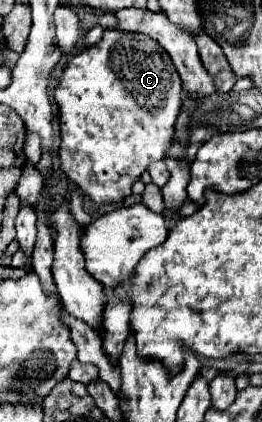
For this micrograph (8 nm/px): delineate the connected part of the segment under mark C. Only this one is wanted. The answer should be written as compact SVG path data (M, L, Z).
M104 30L100 42L70 58L54 88L60 110L60 166L64 174L94 202L122 202L132 194L132 184L148 170L150 162L164 160L174 140L174 124L182 108L182 80L168 56L150 36Z

